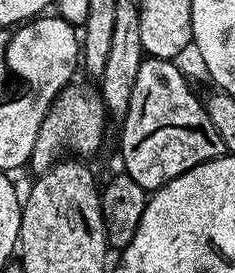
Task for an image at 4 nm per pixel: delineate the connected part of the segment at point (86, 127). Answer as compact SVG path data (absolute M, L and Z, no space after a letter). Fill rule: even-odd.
M68 84L52 103L47 114L44 115L42 126L38 129L34 152L31 153L29 159L28 169L29 172L34 173L33 176L44 175L53 164L59 162L63 155L78 157L94 155L99 151L104 141L108 118L99 90L93 86L91 88L88 85L78 84Z

